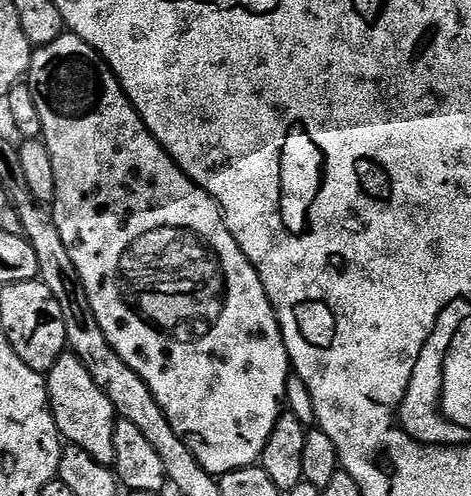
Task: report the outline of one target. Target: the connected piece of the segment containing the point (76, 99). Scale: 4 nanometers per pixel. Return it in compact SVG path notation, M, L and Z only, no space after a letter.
M66 31L62 37L55 39L55 43L34 48L27 84L31 87L31 95L35 95L35 108L39 110L39 119L43 122L40 140L44 141L47 151L50 152L51 164L54 167L55 195L51 204L53 222L55 227L59 227L59 239L63 239L67 252L75 262L79 279L83 279L91 311L95 311L95 319L99 319L99 327L103 327L107 343L111 343L119 359L123 359L123 363L127 363L127 367L131 367L131 371L135 371L141 376L143 383L147 383L163 415L167 415L167 423L171 423L175 435L179 435L179 439L187 443L187 447L204 469L214 475L220 475L236 469L245 469L248 465L257 465L261 460L263 447L267 447L267 439L271 431L275 431L275 423L282 415L291 366L277 322L277 312L267 299L267 291L255 267L247 259L247 255L243 255L239 243L235 243L216 199L206 189L200 189L176 165L166 149L150 135L148 127L137 114L136 107L127 99L109 64L75 34Z

